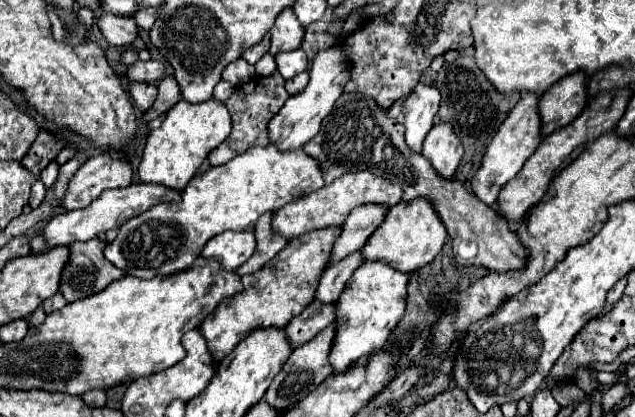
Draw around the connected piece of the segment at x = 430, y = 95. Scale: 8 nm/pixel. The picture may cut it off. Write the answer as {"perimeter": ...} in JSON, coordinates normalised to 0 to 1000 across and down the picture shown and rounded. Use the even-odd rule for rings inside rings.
{"perimeter":[[[657,201],[647,225],[628,235],[609,264],[616,283],[628,288],[638,302],[638,336],[647,360],[663,365],[663,345],[688,278],[691,240],[694,225],[688,221],[685,206]]]}

